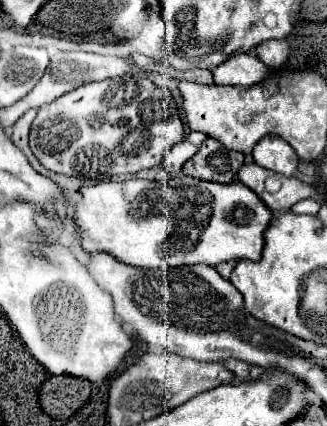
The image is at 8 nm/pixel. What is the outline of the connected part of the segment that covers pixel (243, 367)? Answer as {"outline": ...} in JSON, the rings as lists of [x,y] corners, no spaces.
{"outline":[[[226,360],[224,366],[236,376],[236,378],[248,378],[248,364],[242,360]]]}

